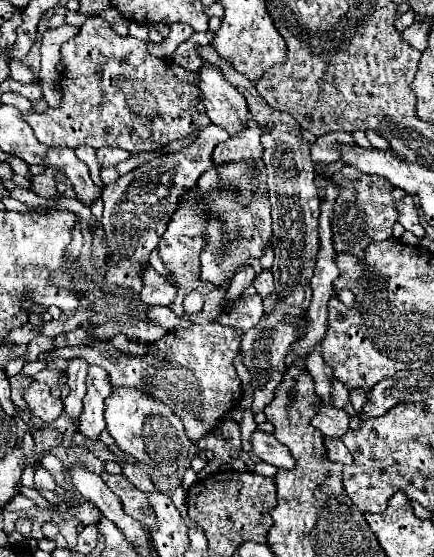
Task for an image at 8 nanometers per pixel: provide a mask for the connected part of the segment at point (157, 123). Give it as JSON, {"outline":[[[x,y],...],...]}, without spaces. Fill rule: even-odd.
{"outline":[[[89,17],[81,31],[63,43],[61,59],[65,63],[65,75],[59,79],[61,107],[23,115],[35,137],[49,147],[119,147],[135,155],[159,149],[193,129],[209,125],[209,119],[195,107],[201,91],[195,85],[177,81],[169,73],[169,61],[153,57],[145,41],[117,35],[103,17]]]}

